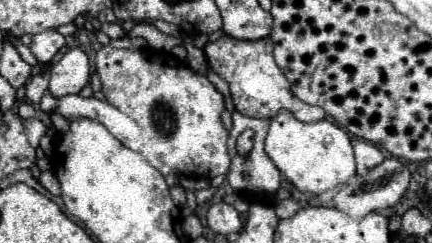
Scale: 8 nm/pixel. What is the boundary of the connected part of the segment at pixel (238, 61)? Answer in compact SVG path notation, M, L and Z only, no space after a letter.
M222 35L218 41L208 43L204 47L204 55L206 55L210 67L224 81L228 81L230 93L232 93L232 101L234 101L234 107L236 107L238 113L250 115L250 117L258 117L258 119L272 119L280 109L286 109L296 119L306 121L306 123L322 121L326 117L322 107L306 105L290 91L288 79L284 77L284 73L274 63L272 39L270 37L258 39L258 41L240 41L240 39L234 39L230 35Z

